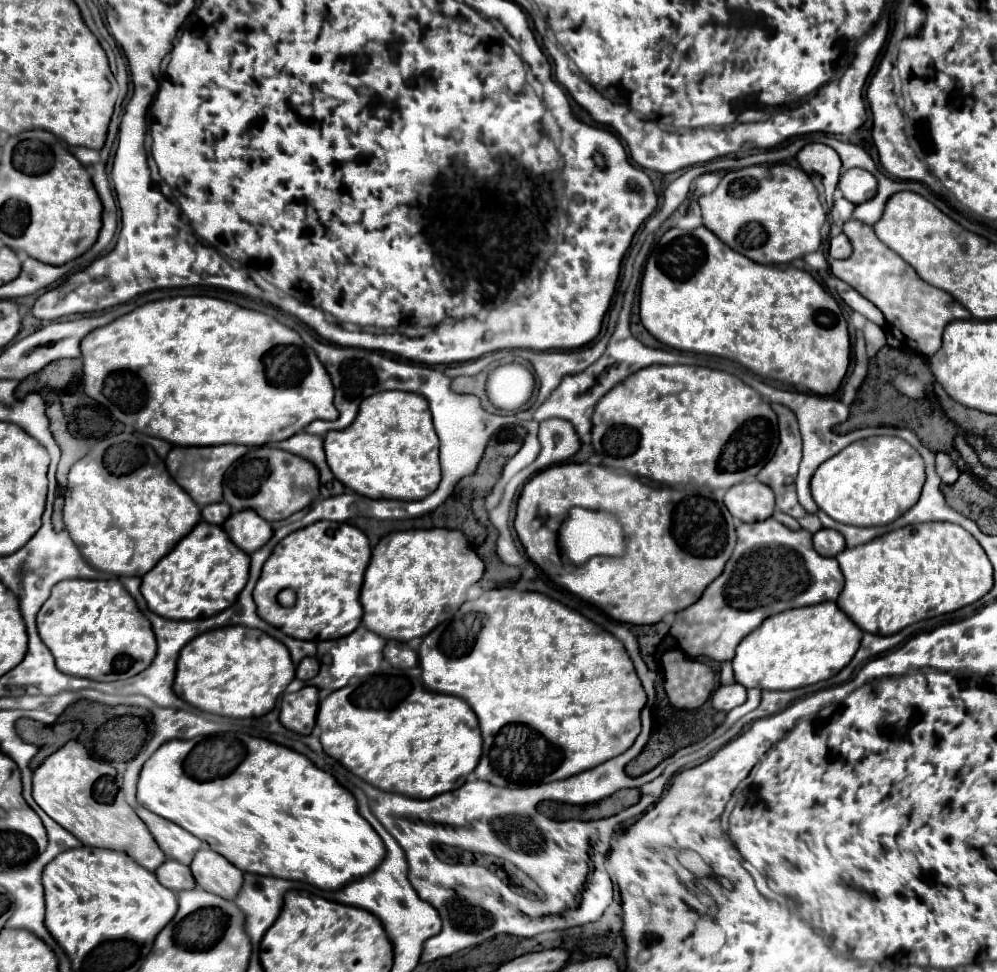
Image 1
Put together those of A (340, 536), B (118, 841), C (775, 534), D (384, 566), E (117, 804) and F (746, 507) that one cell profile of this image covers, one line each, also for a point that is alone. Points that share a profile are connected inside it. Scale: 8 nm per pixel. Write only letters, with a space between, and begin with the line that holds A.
A
B E
C
D
F

